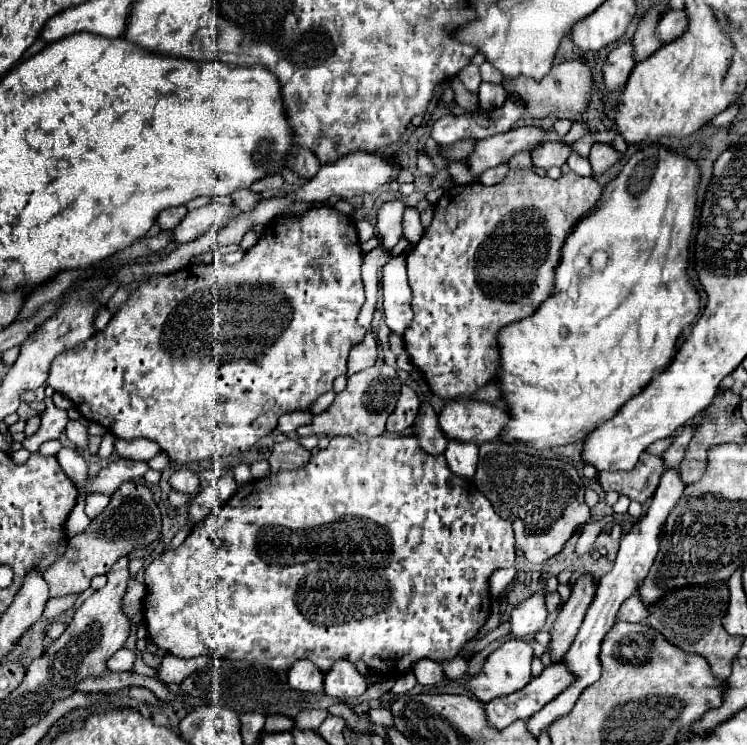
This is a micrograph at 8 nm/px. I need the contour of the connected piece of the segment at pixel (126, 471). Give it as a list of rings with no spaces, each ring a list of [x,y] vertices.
[[[116,459],[112,461],[106,469],[102,469],[98,473],[98,477],[94,479],[88,479],[88,485],[86,485],[86,493],[92,493],[92,491],[100,491],[100,493],[106,493],[106,495],[112,495],[118,485],[122,485],[124,481],[130,481],[132,477],[132,465],[140,465],[136,461],[130,461],[130,459]]]

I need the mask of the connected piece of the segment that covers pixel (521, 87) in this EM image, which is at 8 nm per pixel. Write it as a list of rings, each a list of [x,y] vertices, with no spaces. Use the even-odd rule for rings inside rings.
[[[568,59],[562,61],[560,65],[552,65],[548,75],[542,81],[532,81],[526,77],[516,77],[512,81],[504,79],[502,81],[508,97],[516,97],[516,101],[522,101],[528,109],[528,115],[532,119],[544,119],[550,117],[556,111],[574,111],[574,113],[584,113],[590,105],[592,97],[592,71],[582,59]]]

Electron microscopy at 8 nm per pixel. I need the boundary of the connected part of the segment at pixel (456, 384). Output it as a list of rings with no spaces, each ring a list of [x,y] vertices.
[[[510,169],[508,175],[504,177],[504,181],[500,181],[492,187],[486,187],[486,185],[476,181],[476,183],[468,183],[468,185],[454,185],[452,189],[444,191],[440,201],[434,205],[434,219],[432,219],[430,227],[424,231],[422,239],[406,255],[408,281],[410,281],[412,295],[414,295],[412,297],[414,319],[412,319],[412,323],[406,329],[406,335],[402,339],[404,339],[404,347],[408,351],[408,357],[410,357],[412,365],[424,375],[424,379],[428,381],[434,395],[438,395],[442,399],[464,399],[464,397],[472,395],[474,391],[478,391],[480,387],[484,387],[488,381],[492,381],[496,377],[496,369],[500,367],[496,333],[500,331],[500,327],[504,327],[508,323],[530,317],[536,311],[536,307],[544,299],[550,297],[554,271],[556,271],[556,265],[560,261],[560,249],[562,249],[568,233],[574,229],[574,225],[596,205],[596,201],[600,199],[600,193],[602,193],[602,187],[596,183],[594,177],[580,177],[572,171],[568,171],[564,177],[552,181],[550,177],[542,177],[542,175],[534,173],[532,169]]]

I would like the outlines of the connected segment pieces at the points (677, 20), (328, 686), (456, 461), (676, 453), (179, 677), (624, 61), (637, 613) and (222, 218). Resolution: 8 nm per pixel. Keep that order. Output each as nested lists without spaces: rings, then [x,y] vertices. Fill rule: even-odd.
[[[684,9],[680,11],[666,11],[664,17],[660,17],[658,21],[658,33],[660,33],[660,39],[664,43],[670,43],[670,41],[676,41],[684,31],[686,31],[686,25],[688,25],[688,15]]]
[[[336,661],[336,665],[324,675],[324,691],[338,699],[358,699],[366,691],[368,683],[350,661]]]
[[[448,441],[448,449],[444,455],[454,475],[472,481],[476,467],[478,467],[478,445]]]
[[[684,427],[684,429],[676,435],[676,439],[672,441],[672,445],[662,453],[664,469],[674,469],[674,467],[680,465],[680,461],[682,461],[682,457],[684,457],[684,451],[686,451],[690,439],[692,439],[692,433],[694,433],[692,427]]]
[[[168,653],[158,669],[158,679],[162,683],[182,683],[190,673],[194,673],[200,667],[206,667],[208,663],[210,663],[210,657],[206,655],[182,659],[182,657],[174,657]]]
[[[632,41],[618,45],[604,63],[604,83],[608,89],[620,89],[626,85],[630,71],[634,69],[634,45]]]
[[[632,595],[630,599],[626,599],[616,615],[616,621],[628,621],[628,623],[642,623],[648,617],[648,609],[646,605],[640,601],[638,595]]]
[[[210,203],[206,207],[190,211],[180,221],[180,225],[176,225],[176,229],[172,229],[170,233],[174,233],[176,243],[188,243],[188,241],[194,241],[196,237],[200,237],[202,233],[206,233],[210,227],[224,227],[224,223],[228,223],[232,213],[234,213],[234,209],[228,205]]]

